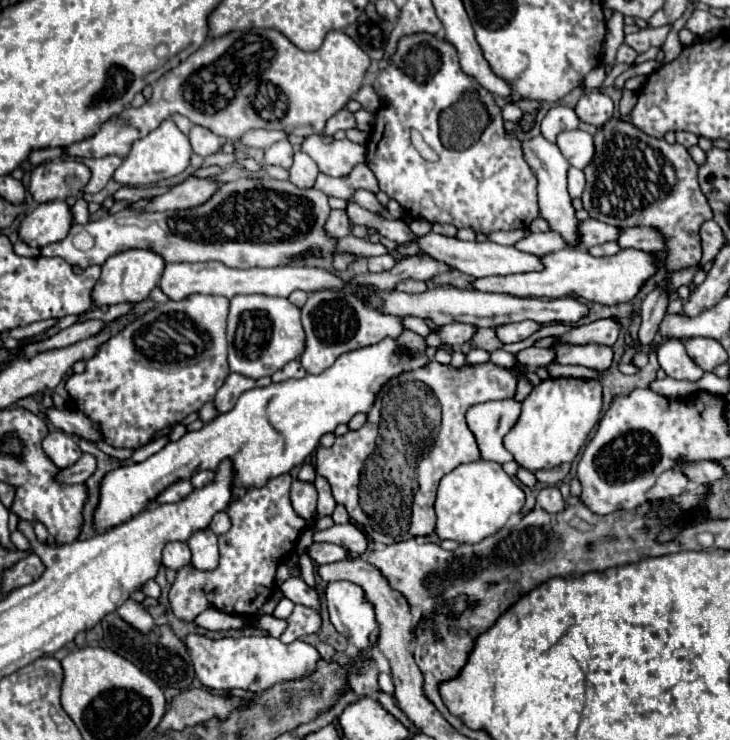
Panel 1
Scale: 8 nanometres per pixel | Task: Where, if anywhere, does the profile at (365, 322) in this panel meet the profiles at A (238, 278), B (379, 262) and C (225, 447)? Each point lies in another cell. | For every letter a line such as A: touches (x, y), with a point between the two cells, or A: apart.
A: touches (328, 289)
B: apart
C: touches (354, 349)

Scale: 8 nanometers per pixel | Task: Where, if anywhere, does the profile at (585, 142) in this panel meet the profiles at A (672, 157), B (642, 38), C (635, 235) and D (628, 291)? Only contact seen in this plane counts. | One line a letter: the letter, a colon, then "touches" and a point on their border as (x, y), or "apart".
A: touches (593, 152)
B: apart
C: apart
D: apart

